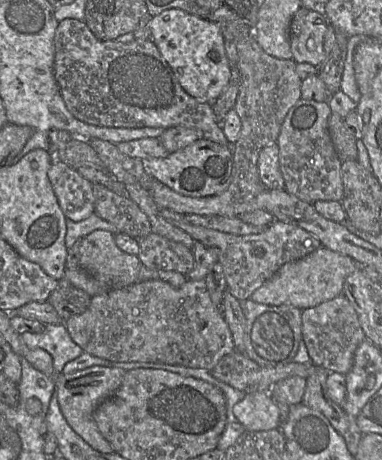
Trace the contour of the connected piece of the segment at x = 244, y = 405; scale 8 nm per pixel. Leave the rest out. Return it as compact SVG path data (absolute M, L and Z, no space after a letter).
M253 392L235 404L233 413L247 431L281 428L280 409L269 392Z

